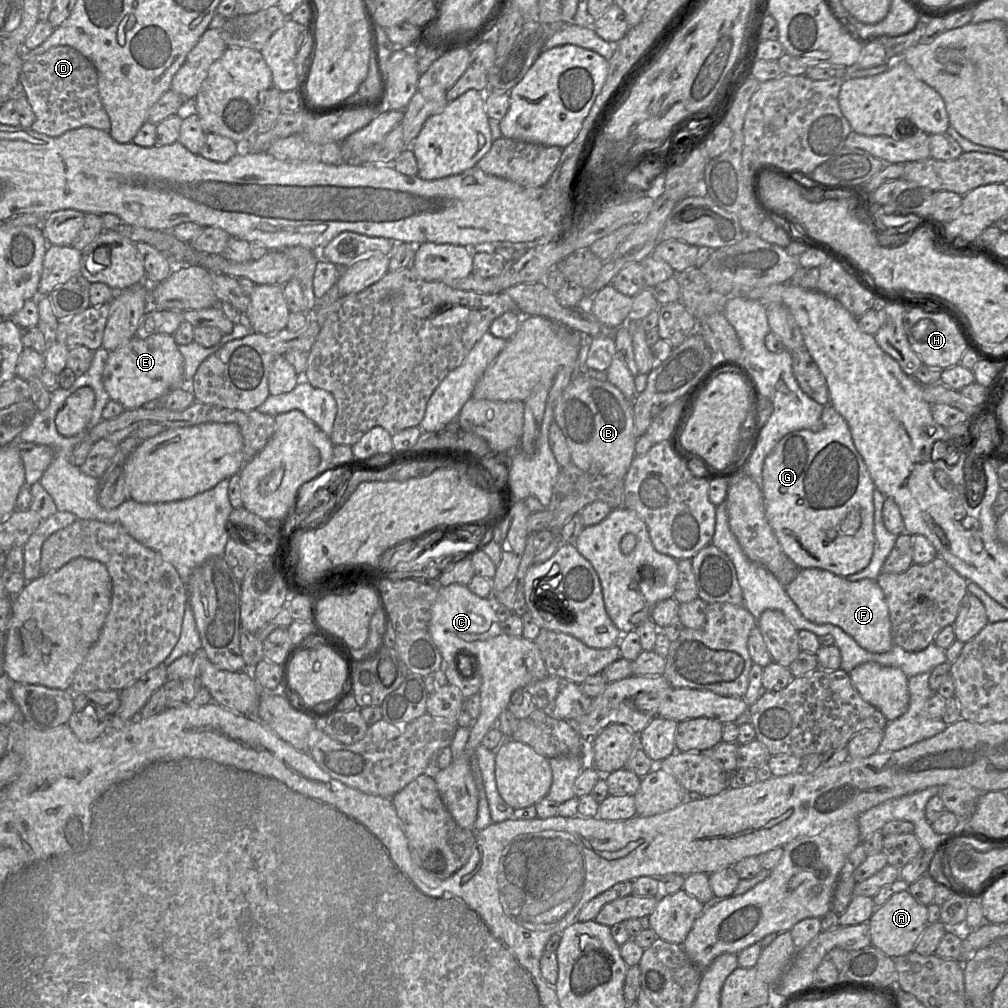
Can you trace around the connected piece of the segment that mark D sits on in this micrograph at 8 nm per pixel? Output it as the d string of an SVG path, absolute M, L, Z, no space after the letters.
M56 46L42 54L27 56L20 82L35 115L31 125L34 131L50 137L83 126L110 132L110 119L99 96L97 71L91 61L74 48Z

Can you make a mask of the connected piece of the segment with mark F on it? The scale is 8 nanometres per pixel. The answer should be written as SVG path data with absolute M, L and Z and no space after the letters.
M807 568L800 569L785 589L800 613L810 622L838 626L872 653L886 653L894 646L888 605L876 580L851 582L827 570Z

